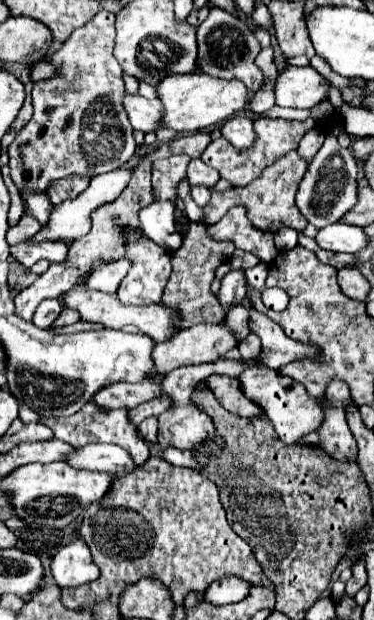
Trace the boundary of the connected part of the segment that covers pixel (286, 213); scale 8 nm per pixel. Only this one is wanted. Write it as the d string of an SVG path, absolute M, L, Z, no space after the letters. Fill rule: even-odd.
M296 149L288 151L284 157L280 157L272 165L268 165L262 171L262 175L258 179L254 179L252 183L248 183L246 187L232 187L220 194L213 193L212 200L214 201L211 200L208 207L204 207L204 213L206 213L208 221L220 221L232 205L244 205L250 221L262 231L276 233L282 225L290 225L290 227L302 231L306 227L306 221L304 221L304 217L300 217L300 211L296 209L294 197L296 197L300 177L304 175L304 169L306 169L306 161L298 155L298 151Z

